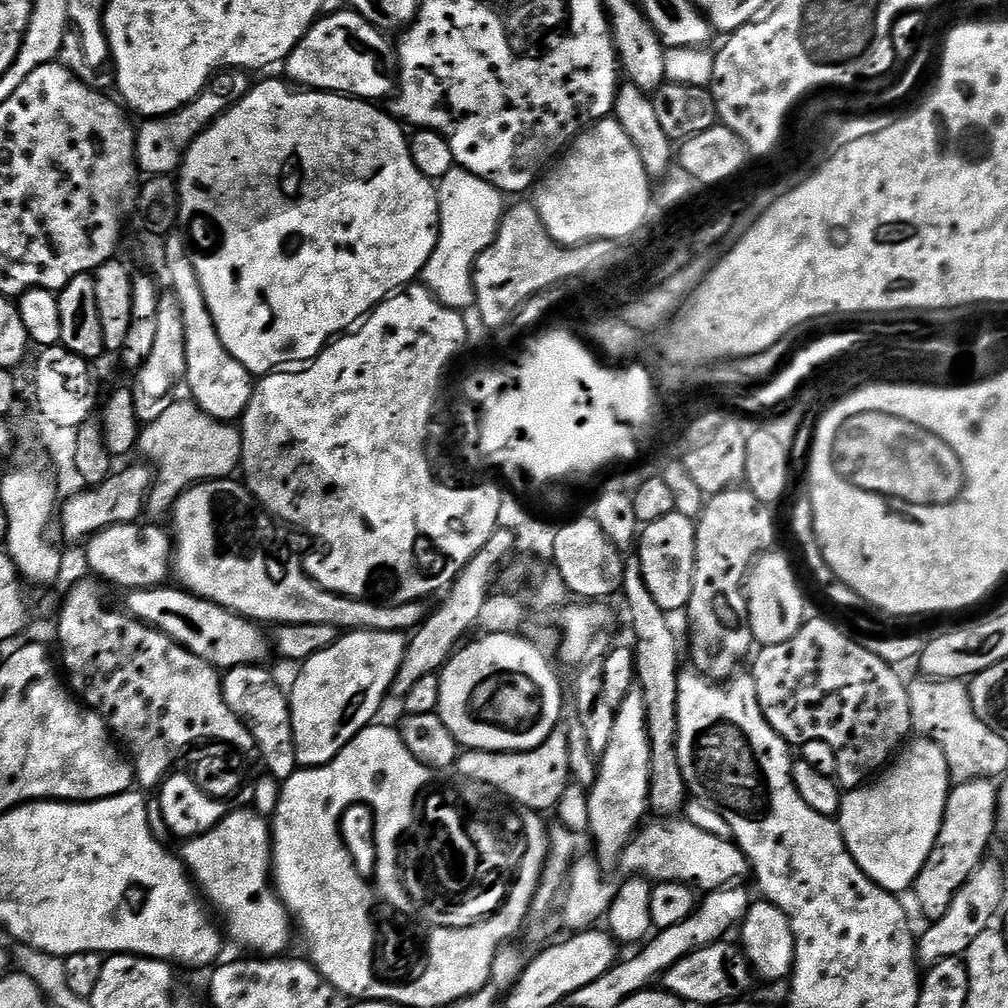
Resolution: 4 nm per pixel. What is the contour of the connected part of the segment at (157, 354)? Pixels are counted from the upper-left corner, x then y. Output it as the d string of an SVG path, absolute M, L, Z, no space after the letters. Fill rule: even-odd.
M170 290L160 292L158 302L158 326L156 327L154 346L150 354L146 354L146 362L142 362L140 368L135 369L136 376L130 381L132 397L134 398L134 414L141 425L150 422L158 422L162 414L174 402L177 395L176 387L181 387L186 370L186 352L184 342L184 327L182 326L182 306L176 295Z

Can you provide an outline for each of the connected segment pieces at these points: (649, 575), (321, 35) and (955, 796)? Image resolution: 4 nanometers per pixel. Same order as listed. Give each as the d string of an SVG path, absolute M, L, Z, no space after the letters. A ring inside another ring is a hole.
M676 511L658 518L658 522L643 525L638 536L638 555L642 574L650 595L661 610L673 614L687 609L694 590L694 558L696 557L696 521Z
M341 10L321 15L283 61L283 75L304 90L338 92L369 102L387 101L398 87L396 49L393 41L387 39L391 40L357 12Z
M995 779L966 780L957 783L948 794L941 830L934 842L926 866L918 874L914 885L916 900L929 921L942 918L954 902L954 894L974 874L974 870L986 859L984 851L992 836L997 835L997 808L999 806L999 787Z

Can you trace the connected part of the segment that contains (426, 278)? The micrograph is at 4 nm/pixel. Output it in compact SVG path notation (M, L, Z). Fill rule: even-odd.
M453 166L450 174L438 181L436 197L440 215L438 246L434 246L430 262L426 262L422 283L433 292L438 302L442 302L442 306L468 310L476 303L472 271L476 268L477 258L489 248L498 234L500 220L506 211L506 196L490 182L470 174L465 168Z

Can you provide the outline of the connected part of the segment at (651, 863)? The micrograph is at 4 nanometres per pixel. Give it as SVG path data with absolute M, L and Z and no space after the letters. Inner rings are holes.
M656 818L645 823L640 831L632 837L632 841L626 846L620 855L619 871L622 870L629 877L647 878L652 882L665 880L678 880L682 884L695 886L697 889L715 890L735 885L745 875L749 875L750 869L744 852L732 840L723 840L714 834L706 834L706 830L698 830L687 818Z

